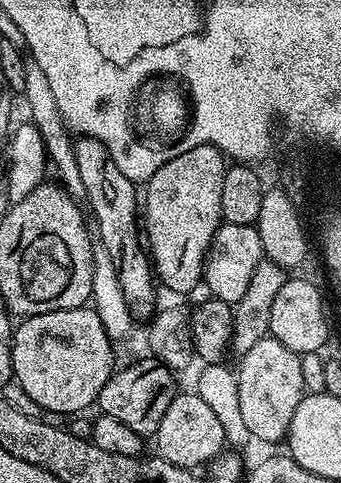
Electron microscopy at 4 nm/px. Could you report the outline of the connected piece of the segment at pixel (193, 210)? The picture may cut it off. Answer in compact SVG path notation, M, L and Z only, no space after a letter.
M204 143L173 157L146 180L146 191L143 191L143 229L147 231L145 239L151 263L160 284L162 281L167 288L177 293L187 293L202 282L209 247L216 240L223 221L222 193L226 166L226 156L217 147Z

